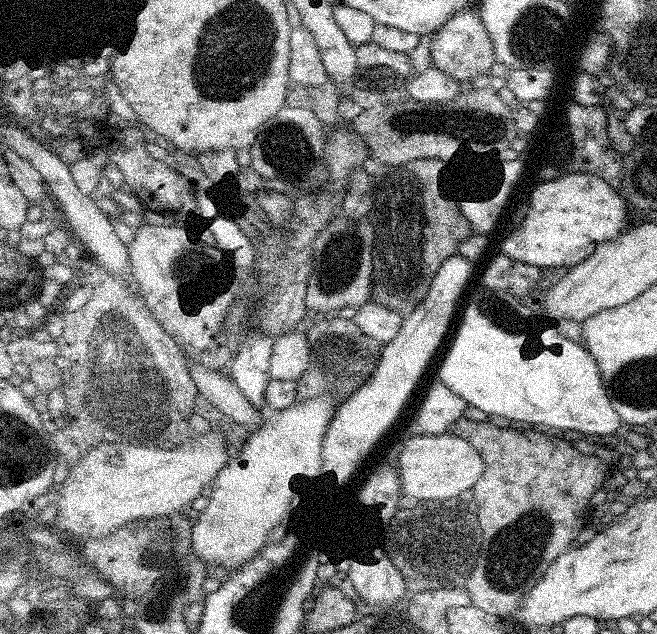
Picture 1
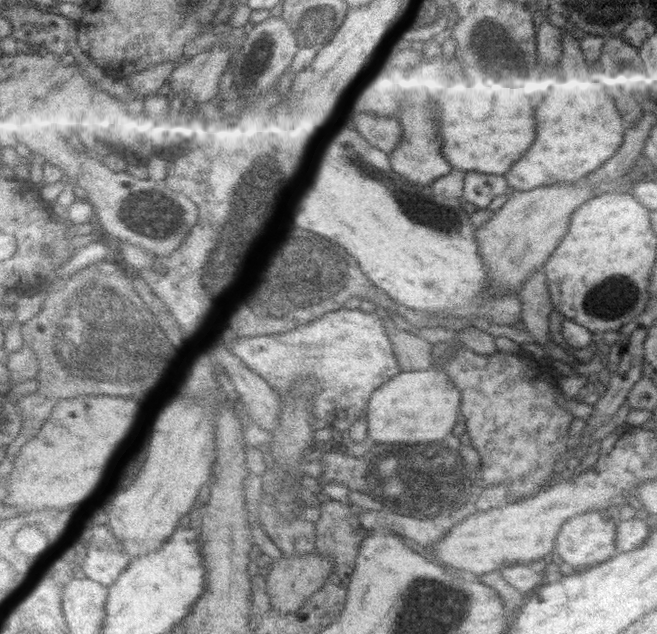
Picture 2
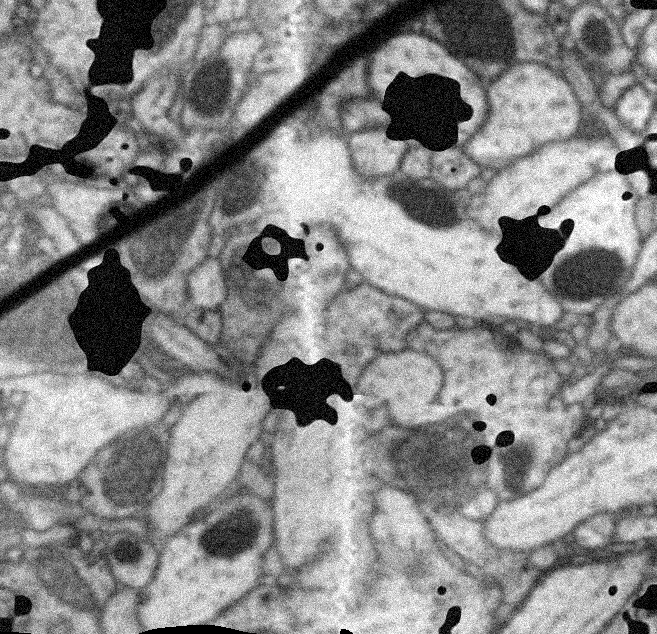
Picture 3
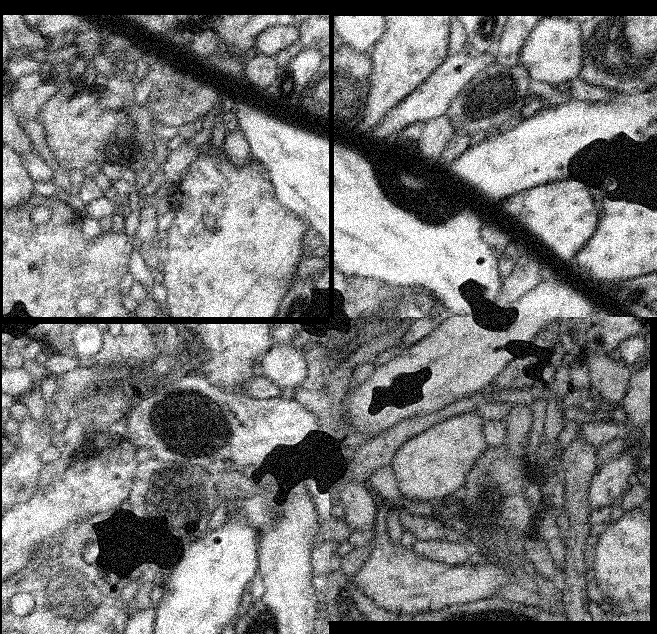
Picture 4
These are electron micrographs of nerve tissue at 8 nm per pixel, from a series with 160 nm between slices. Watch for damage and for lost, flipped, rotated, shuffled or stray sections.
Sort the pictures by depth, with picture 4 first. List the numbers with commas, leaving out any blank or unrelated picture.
4, 2, 3, 1

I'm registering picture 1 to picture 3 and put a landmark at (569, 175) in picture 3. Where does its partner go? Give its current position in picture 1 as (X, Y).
(625, 279)

